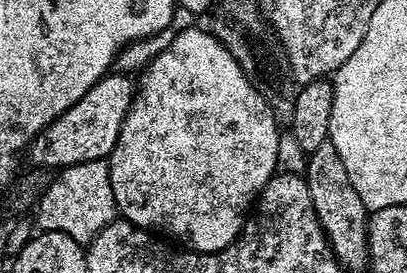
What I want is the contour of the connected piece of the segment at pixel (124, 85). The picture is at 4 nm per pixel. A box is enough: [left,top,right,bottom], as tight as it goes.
[28,72,136,171]

